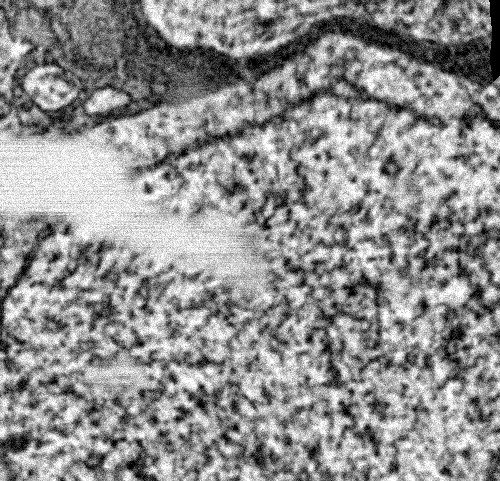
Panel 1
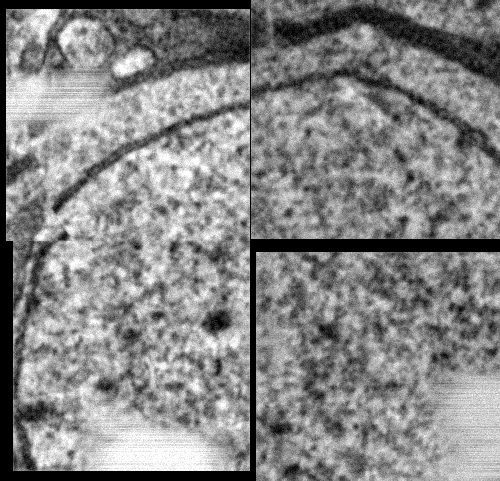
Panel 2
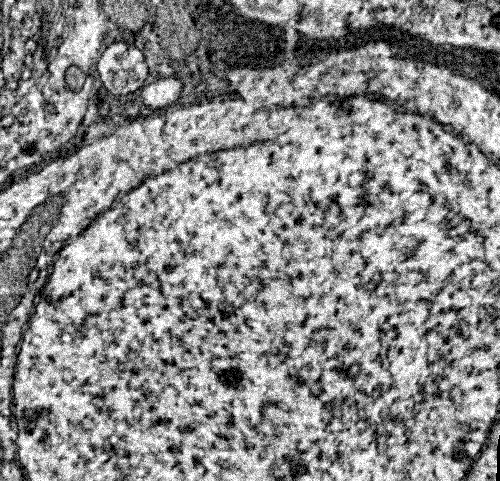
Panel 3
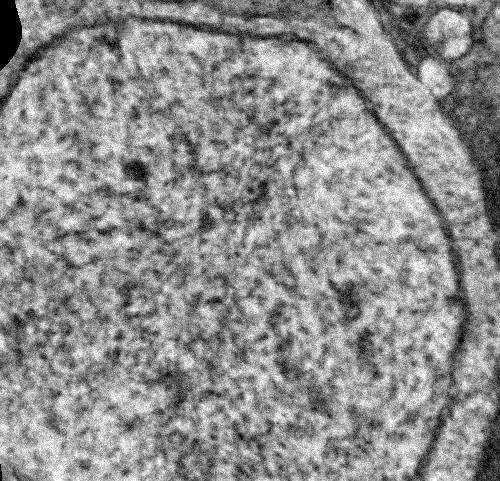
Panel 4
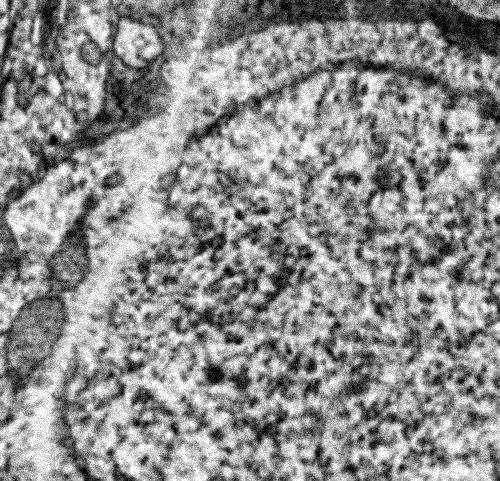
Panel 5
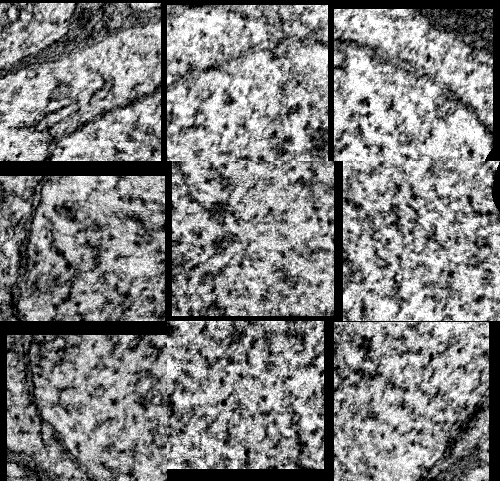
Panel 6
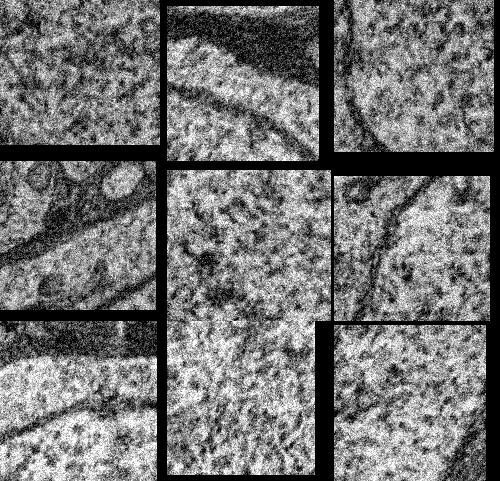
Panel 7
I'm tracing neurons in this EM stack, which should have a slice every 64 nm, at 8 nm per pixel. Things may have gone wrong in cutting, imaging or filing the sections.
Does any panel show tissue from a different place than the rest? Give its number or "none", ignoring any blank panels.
none

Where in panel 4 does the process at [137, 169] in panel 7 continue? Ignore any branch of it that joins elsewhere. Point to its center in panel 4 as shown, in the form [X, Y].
[435, 81]

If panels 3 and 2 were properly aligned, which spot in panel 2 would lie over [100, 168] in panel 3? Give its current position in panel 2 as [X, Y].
[69, 142]

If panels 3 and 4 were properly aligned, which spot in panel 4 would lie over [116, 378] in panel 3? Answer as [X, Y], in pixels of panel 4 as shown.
[174, 124]

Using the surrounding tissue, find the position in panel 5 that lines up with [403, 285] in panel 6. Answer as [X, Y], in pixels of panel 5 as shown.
[446, 324]

